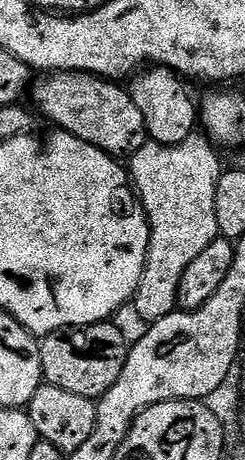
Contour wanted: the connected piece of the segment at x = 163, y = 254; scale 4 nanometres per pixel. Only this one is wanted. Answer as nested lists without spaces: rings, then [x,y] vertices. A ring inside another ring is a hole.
[[[196,133],[177,145],[148,141],[136,155],[130,156],[129,179],[145,209],[147,222],[151,224],[147,264],[133,300],[133,308],[144,319],[144,324],[156,323],[176,310],[185,271],[205,253],[205,249],[209,249],[214,239],[220,238],[217,187],[221,166],[218,153],[216,144],[206,134]]]

